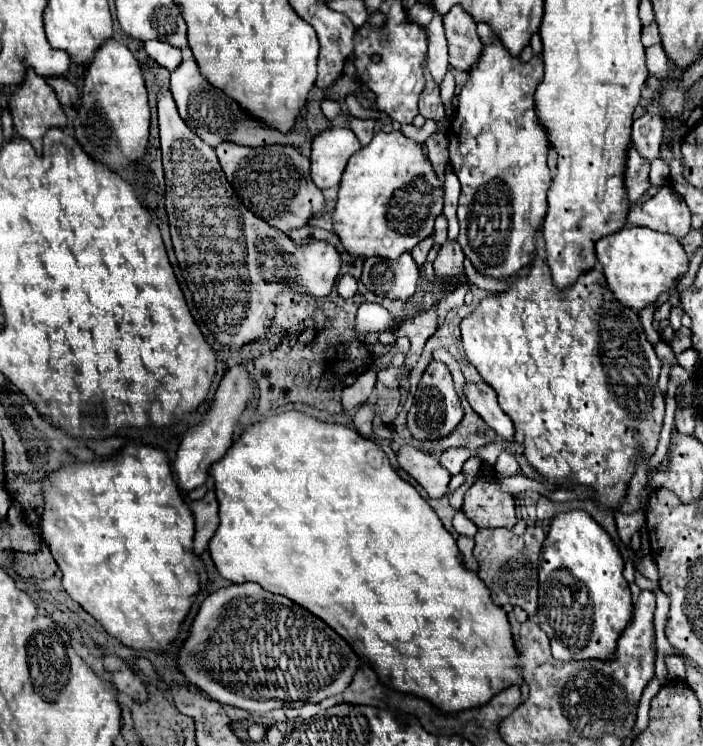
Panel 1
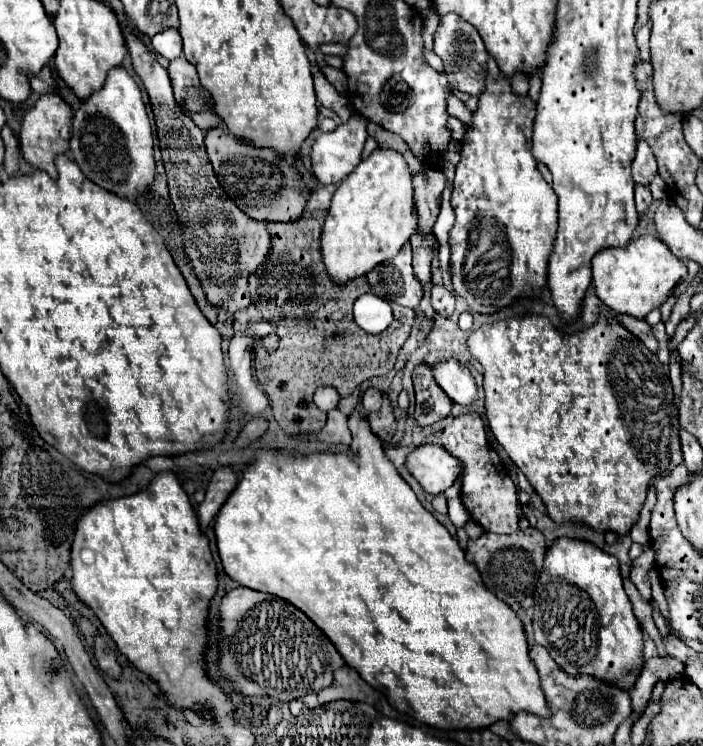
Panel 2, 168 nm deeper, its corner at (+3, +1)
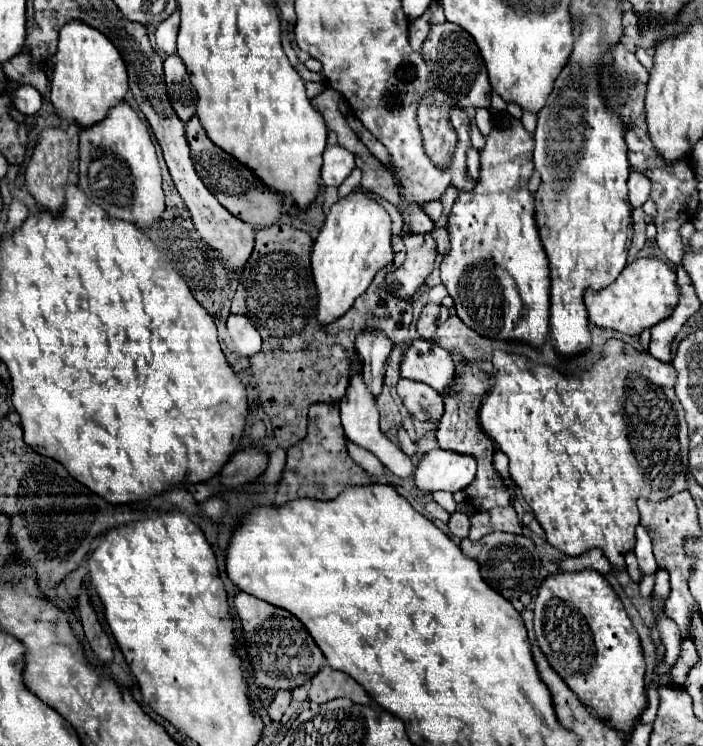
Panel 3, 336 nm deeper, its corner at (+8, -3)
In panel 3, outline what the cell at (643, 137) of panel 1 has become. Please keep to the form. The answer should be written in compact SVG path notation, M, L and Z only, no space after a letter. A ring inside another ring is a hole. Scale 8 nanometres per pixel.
M630 170L630 178L628 178L628 192L630 192L630 204L636 208L636 206L642 206L648 196L650 196L650 186L652 182L648 180L646 174L638 172L638 170Z

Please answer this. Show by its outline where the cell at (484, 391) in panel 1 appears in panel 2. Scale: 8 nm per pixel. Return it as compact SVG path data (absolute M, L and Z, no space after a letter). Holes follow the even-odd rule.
M447 358L433 364L433 378L441 390L457 404L471 406L477 398L477 384L465 364L457 358Z

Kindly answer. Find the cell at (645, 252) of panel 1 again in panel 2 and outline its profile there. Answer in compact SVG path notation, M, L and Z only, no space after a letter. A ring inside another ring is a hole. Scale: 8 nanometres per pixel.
M641 236L639 240L631 240L627 248L607 248L599 252L593 258L591 264L591 274L593 274L593 286L597 296L615 312L615 314L629 314L633 318L643 320L653 308L659 308L673 292L673 288L687 280L687 266L673 256L673 252L667 248L665 242L661 242L655 236Z

